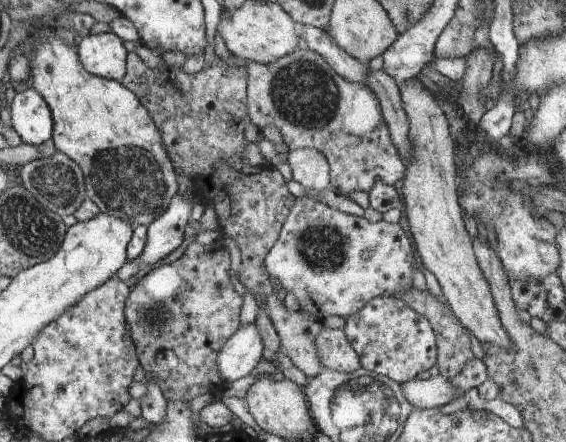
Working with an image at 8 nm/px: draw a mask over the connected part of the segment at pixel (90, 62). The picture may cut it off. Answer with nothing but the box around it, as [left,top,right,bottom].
[77,32,127,82]

